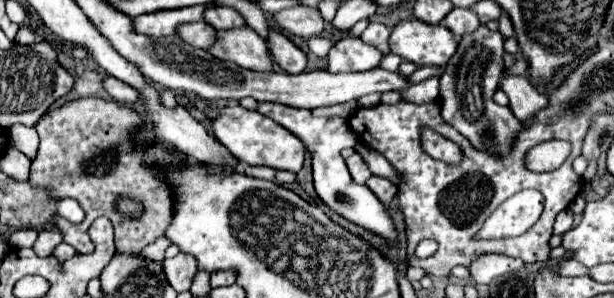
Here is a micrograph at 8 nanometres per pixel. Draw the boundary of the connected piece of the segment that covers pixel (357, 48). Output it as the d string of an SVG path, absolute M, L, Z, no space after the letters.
M355 36L341 38L329 50L329 72L349 72L349 70L371 70L377 68L383 54L379 48L363 42Z

